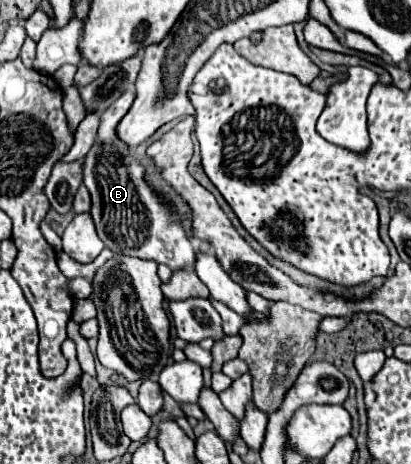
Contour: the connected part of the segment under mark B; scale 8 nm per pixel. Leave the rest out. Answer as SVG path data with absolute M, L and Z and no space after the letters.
M126 91L110 109L102 113L98 139L84 159L84 185L92 197L90 215L94 219L98 237L112 253L150 259L168 265L172 271L194 269L196 253L188 235L180 227L176 213L166 207L150 187L146 187L142 181L144 169L134 161L134 155L128 155L130 149L126 149L126 145L122 145L122 141L116 137L116 125L128 113L134 97L136 95L132 91Z

